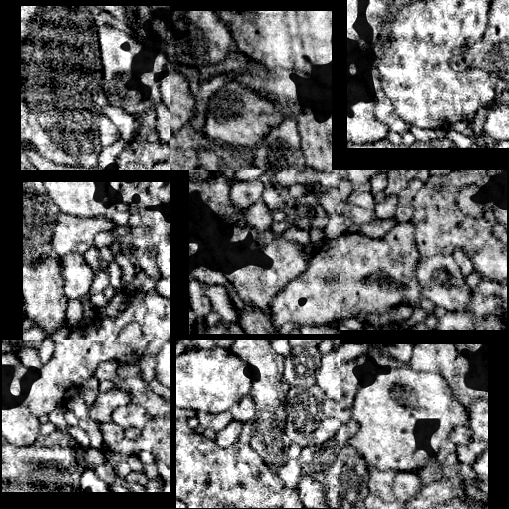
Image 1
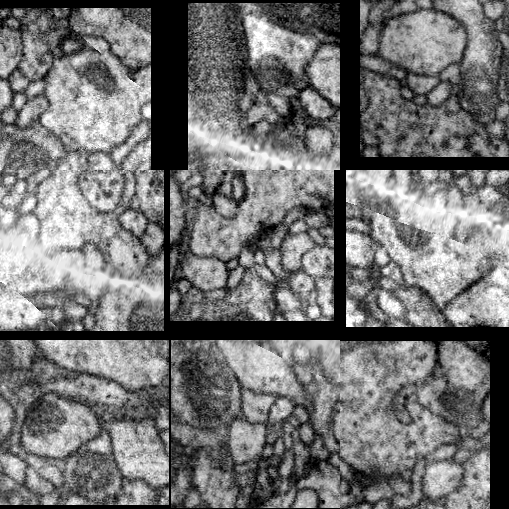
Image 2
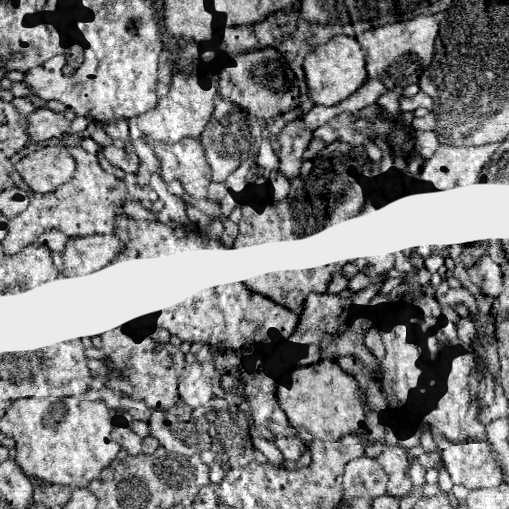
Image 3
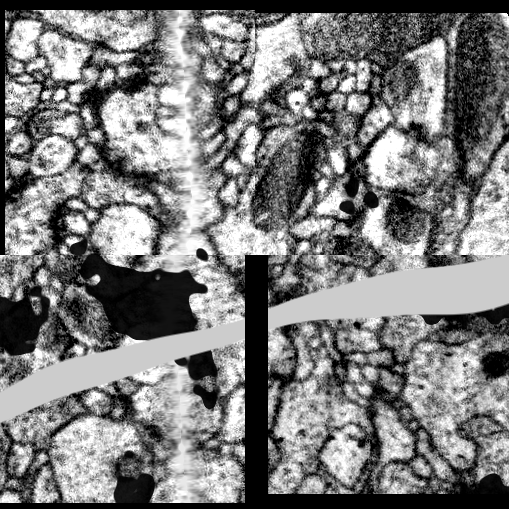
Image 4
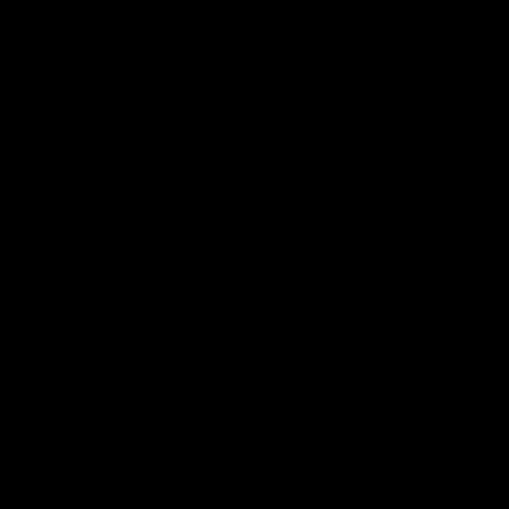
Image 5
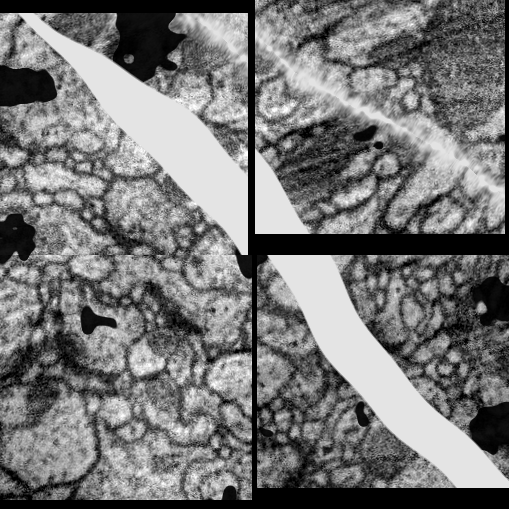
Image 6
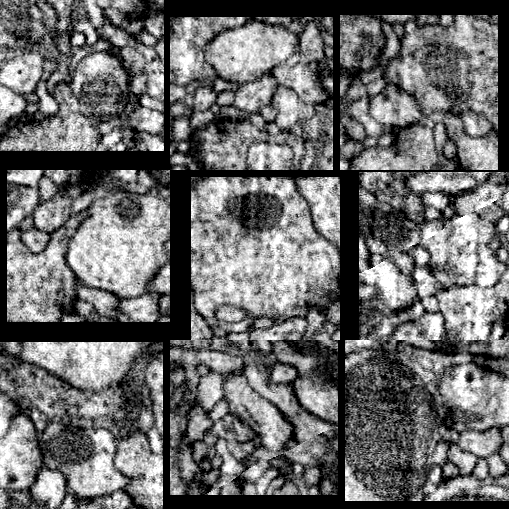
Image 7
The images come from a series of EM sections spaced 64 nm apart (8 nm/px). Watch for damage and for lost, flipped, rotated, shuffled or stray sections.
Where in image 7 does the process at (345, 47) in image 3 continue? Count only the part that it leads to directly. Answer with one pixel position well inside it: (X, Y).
(11, 463)

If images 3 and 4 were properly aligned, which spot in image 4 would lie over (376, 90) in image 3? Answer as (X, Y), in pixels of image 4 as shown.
(377, 112)

